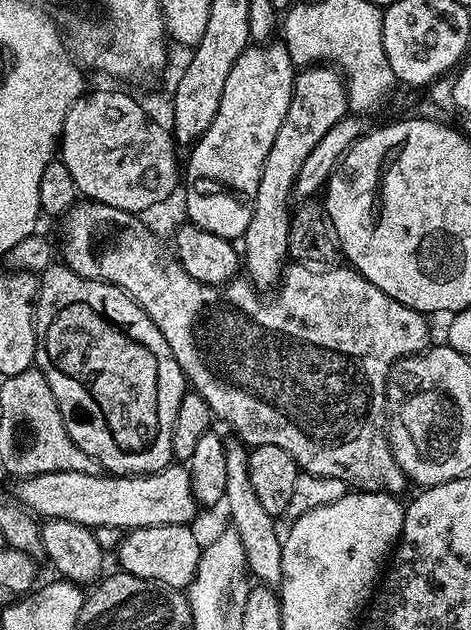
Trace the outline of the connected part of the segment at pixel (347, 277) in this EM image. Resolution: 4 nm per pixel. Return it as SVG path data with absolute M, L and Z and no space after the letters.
M80 200L74 208L70 208L70 212L64 215L62 219L62 225L64 225L64 258L63 261L68 265L71 270L78 276L83 278L89 278L90 280L98 280L99 282L108 282L111 286L117 286L127 292L130 297L140 305L150 316L150 320L154 320L154 324L158 328L158 332L162 332L162 336L166 336L166 344L170 344L170 352L174 352L174 360L178 360L178 364L182 368L185 379L190 383L191 389L195 393L200 394L206 400L206 404L210 404L213 415L217 419L220 418L229 426L230 429L236 430L235 437L239 441L243 442L245 446L251 448L254 446L261 446L262 444L274 444L278 448L283 448L285 452L290 452L290 456L296 461L296 465L300 467L301 471L305 474L313 474L314 476L326 476L327 478L333 478L334 480L342 480L349 488L356 492L363 492L369 490L370 492L378 492L379 494L394 494L397 496L403 495L403 490L410 486L407 476L402 472L402 468L398 468L398 460L394 460L392 455L392 446L388 442L388 374L392 371L392 365L399 360L399 358L409 358L411 354L423 354L430 345L430 339L428 339L428 322L429 319L425 315L420 314L414 308L410 308L406 304L402 304L398 300L394 300L390 296L386 296L386 292L382 292L382 288L374 288L374 284L370 284L370 280L358 273L357 270L349 268L347 265L341 264L337 270L316 270L320 268L313 268L308 264L292 264L285 269L281 274L278 285L275 287L274 293L276 295L273 298L262 297L261 291L257 290L252 282L245 280L243 277L237 276L232 279L231 282L225 284L225 286L207 286L202 284L198 280L194 280L188 273L182 268L182 264L177 262L175 257L170 256L164 251L164 246L158 239L152 235L150 227L144 223L145 219L138 214L131 214L125 210L119 210L118 208L110 208L106 204L101 202L93 202L91 200Z

